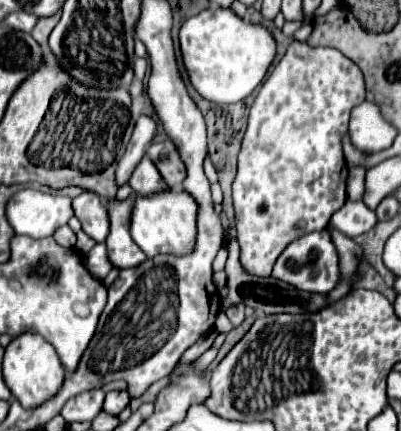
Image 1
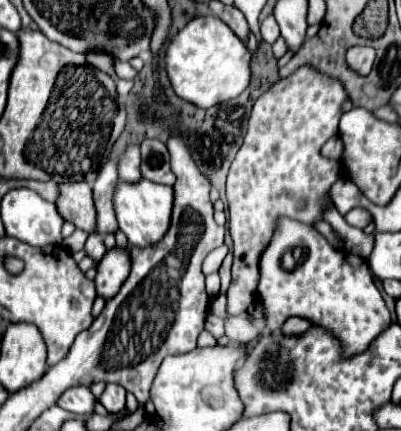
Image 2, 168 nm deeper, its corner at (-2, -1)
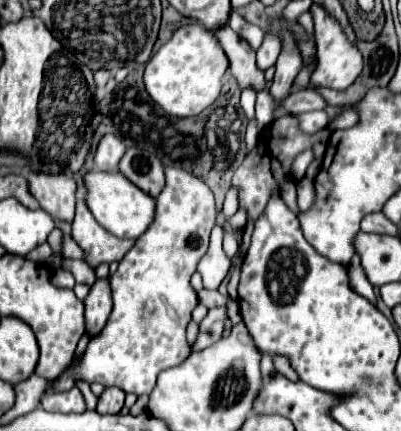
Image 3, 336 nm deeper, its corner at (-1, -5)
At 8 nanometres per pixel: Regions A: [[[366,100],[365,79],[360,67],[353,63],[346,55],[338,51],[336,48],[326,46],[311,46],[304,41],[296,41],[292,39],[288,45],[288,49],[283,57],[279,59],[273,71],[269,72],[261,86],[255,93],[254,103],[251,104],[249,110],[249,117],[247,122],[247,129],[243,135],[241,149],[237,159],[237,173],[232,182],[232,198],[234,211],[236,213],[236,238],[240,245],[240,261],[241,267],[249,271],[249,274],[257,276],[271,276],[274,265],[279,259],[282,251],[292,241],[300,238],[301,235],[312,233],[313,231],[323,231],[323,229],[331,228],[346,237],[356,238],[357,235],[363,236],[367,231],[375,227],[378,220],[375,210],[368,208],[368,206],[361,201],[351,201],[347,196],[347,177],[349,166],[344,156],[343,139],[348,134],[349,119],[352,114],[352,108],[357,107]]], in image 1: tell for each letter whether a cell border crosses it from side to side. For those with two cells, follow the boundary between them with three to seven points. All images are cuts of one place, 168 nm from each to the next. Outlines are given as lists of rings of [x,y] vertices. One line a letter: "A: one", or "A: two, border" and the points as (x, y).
A: two, border (348, 199), (330, 217), (326, 225), (327, 227)

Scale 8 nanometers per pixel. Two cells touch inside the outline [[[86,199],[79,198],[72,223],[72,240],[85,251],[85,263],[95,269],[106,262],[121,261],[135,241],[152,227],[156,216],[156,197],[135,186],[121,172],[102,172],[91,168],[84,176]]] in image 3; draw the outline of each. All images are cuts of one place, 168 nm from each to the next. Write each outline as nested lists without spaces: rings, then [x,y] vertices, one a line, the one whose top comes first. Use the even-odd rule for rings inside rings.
[[[91,168],[84,176],[84,184],[89,211],[103,228],[117,238],[136,241],[152,227],[156,216],[156,197],[143,192],[121,172],[102,172]]]
[[[83,198],[77,200],[72,229],[72,240],[85,251],[85,263],[91,269],[97,268],[102,262],[111,264],[113,261],[121,261],[122,256],[135,244],[135,241],[117,238],[103,228]]]

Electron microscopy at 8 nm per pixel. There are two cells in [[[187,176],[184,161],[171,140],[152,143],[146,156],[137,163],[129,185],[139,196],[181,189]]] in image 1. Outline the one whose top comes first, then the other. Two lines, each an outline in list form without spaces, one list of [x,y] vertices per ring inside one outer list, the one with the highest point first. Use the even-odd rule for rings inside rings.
[[[171,140],[160,143],[152,143],[146,151],[146,156],[150,158],[151,163],[157,167],[161,178],[171,189],[183,188],[187,170],[184,161],[177,151],[177,147],[171,143]]]
[[[147,156],[137,163],[129,179],[129,185],[139,196],[154,195],[171,189]]]

